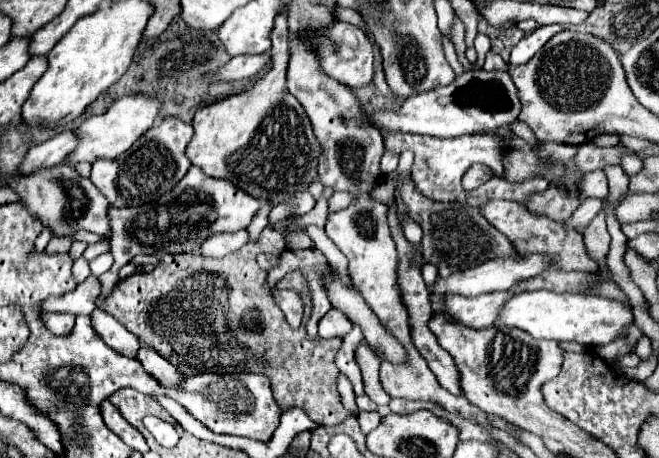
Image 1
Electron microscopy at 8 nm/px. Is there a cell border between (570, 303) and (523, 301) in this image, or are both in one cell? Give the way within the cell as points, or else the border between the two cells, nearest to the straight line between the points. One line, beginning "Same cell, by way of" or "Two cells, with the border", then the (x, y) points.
Same cell, by way of (546, 299)

